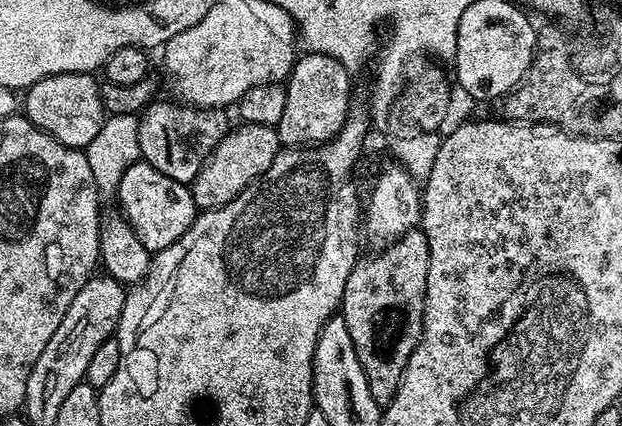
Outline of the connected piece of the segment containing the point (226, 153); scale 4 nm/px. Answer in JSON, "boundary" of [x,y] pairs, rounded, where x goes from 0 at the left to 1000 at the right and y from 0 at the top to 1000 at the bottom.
{"boundary":[[[387,286],[386,298],[375,296],[363,322],[341,354],[338,371],[318,415],[305,432],[309,460],[322,495],[342,495],[383,462],[418,413],[434,397],[441,369],[453,350],[442,298],[408,298],[404,289]]]}

